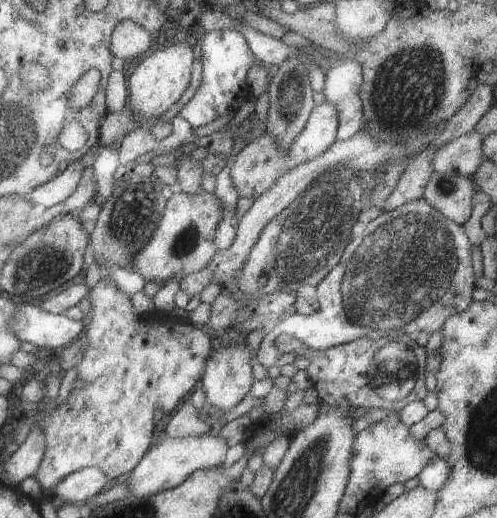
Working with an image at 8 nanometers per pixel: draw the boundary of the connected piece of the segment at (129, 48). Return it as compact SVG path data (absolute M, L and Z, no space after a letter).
M124 20L113 29L109 39L109 50L112 56L128 63L134 59L141 59L153 41L148 32L130 20Z

